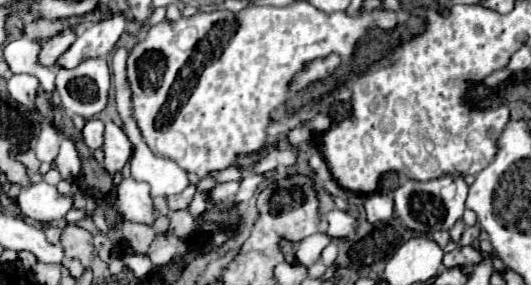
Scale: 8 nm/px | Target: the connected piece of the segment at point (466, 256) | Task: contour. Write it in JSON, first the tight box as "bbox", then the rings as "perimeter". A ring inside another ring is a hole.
{"bbox":[443,246,483,268],"perimeter":[[[457,246],[453,252],[447,252],[443,256],[443,266],[453,268],[453,266],[471,266],[479,264],[483,256],[473,248],[473,246]]]}

